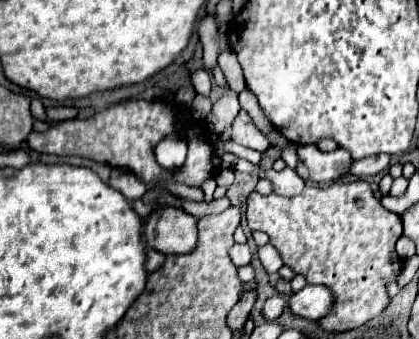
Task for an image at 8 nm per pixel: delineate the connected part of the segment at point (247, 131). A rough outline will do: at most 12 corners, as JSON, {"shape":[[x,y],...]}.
{"shape":[[247,111],[233,121],[233,141],[265,151],[267,139],[253,125]]}

